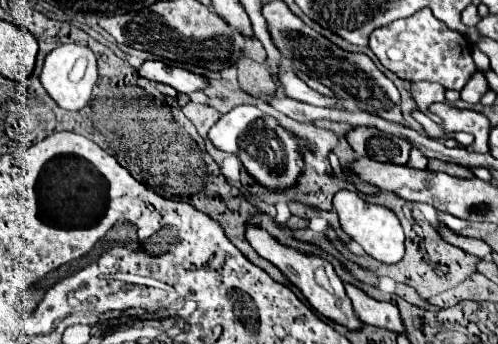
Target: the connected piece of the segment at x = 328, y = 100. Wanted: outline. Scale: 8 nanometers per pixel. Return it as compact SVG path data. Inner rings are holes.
M281 67L279 79L281 79L281 85L285 87L285 95L291 97L291 99L297 99L297 101L303 101L303 103L309 103L309 105L315 105L315 107L343 109L343 103L341 103L339 97L319 95L317 91L309 89L301 79L297 79L289 67Z

